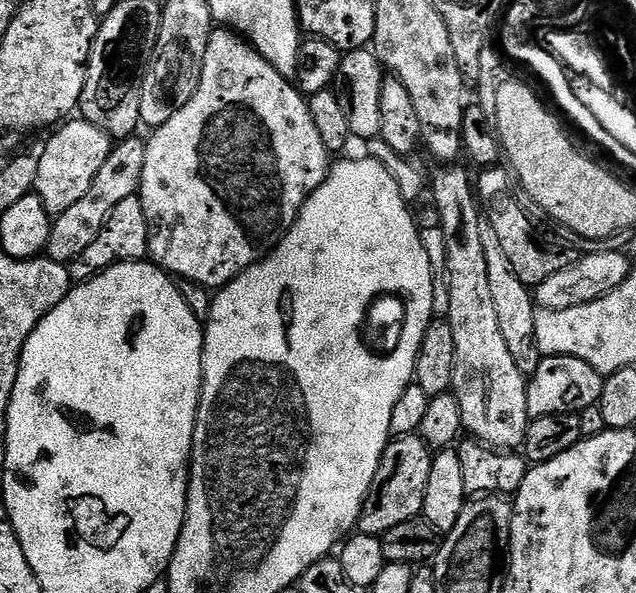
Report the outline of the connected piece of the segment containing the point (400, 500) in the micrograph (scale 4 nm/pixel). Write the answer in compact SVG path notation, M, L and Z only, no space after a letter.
M419 434L390 439L388 446L385 448L385 453L381 455L379 470L373 479L369 496L365 499L361 517L357 520L356 531L360 535L382 538L398 524L407 522L408 519L420 517L424 513L423 498L427 494L427 478L431 475L433 457L434 453L431 451L429 444Z

